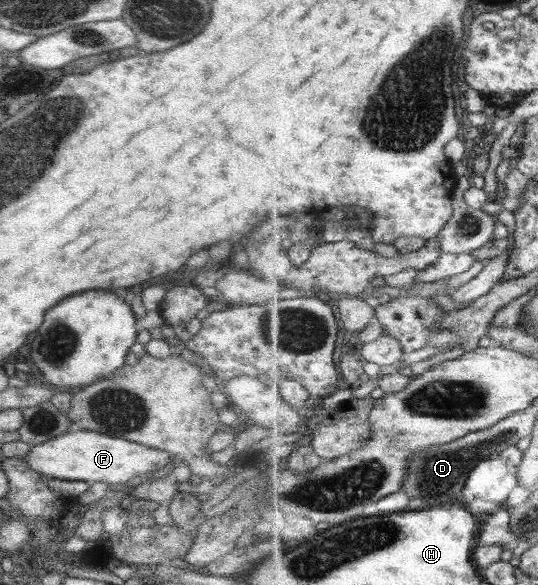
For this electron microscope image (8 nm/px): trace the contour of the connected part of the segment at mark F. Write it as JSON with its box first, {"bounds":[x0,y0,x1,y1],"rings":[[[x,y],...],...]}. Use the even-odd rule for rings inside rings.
{"bounds":[23,429,170,485],"rings":[[[82,429],[78,432],[64,432],[38,446],[32,446],[23,457],[30,470],[46,479],[80,481],[89,485],[96,481],[106,482],[108,485],[124,484],[134,476],[162,468],[170,458],[164,451]]]}

